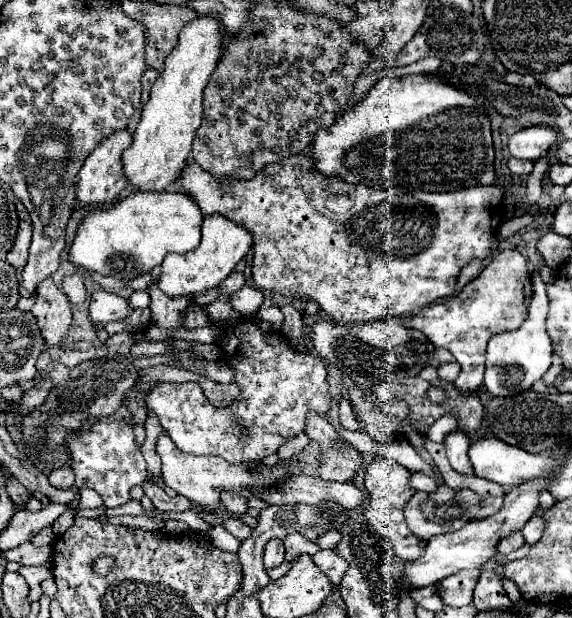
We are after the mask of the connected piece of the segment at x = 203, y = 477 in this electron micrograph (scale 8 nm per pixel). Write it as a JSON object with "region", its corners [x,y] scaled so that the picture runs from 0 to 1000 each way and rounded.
{"region":[[[280,706],[273,715],[273,735],[283,744],[283,773],[287,783],[297,786],[304,796],[325,803],[332,812],[350,819],[353,825],[381,825],[385,816],[385,793],[388,790],[413,790],[413,796],[427,796],[430,786],[483,786],[500,770],[507,770],[507,761],[500,751],[479,751],[462,754],[455,748],[448,751],[399,751],[395,744],[385,744],[385,738],[339,738],[329,731],[318,731],[301,718],[297,706]]]}

